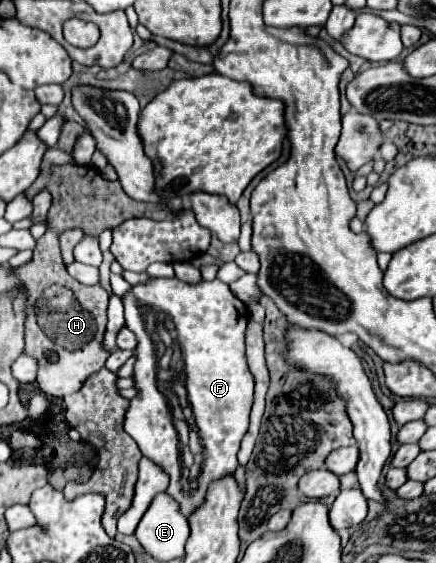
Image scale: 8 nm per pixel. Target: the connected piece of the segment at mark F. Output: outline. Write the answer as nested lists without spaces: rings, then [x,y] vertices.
[[[153,278],[151,282],[143,284],[143,286],[133,286],[131,292],[123,298],[125,304],[125,324],[127,328],[137,336],[137,348],[135,348],[135,388],[137,388],[137,396],[129,400],[129,408],[125,412],[125,432],[137,442],[139,450],[143,452],[143,456],[147,456],[149,460],[153,460],[155,464],[159,464],[171,478],[171,484],[167,488],[167,492],[181,504],[181,512],[185,516],[189,516],[205,498],[207,492],[207,484],[215,478],[225,476],[227,472],[235,472],[237,468],[237,452],[239,452],[239,444],[241,438],[245,436],[247,428],[249,428],[249,412],[253,406],[253,392],[255,392],[255,378],[249,372],[247,366],[247,356],[245,356],[245,328],[249,322],[249,314],[247,314],[247,306],[231,294],[229,286],[223,284],[221,280],[213,280],[213,282],[201,282],[197,286],[185,284],[177,278]]]

